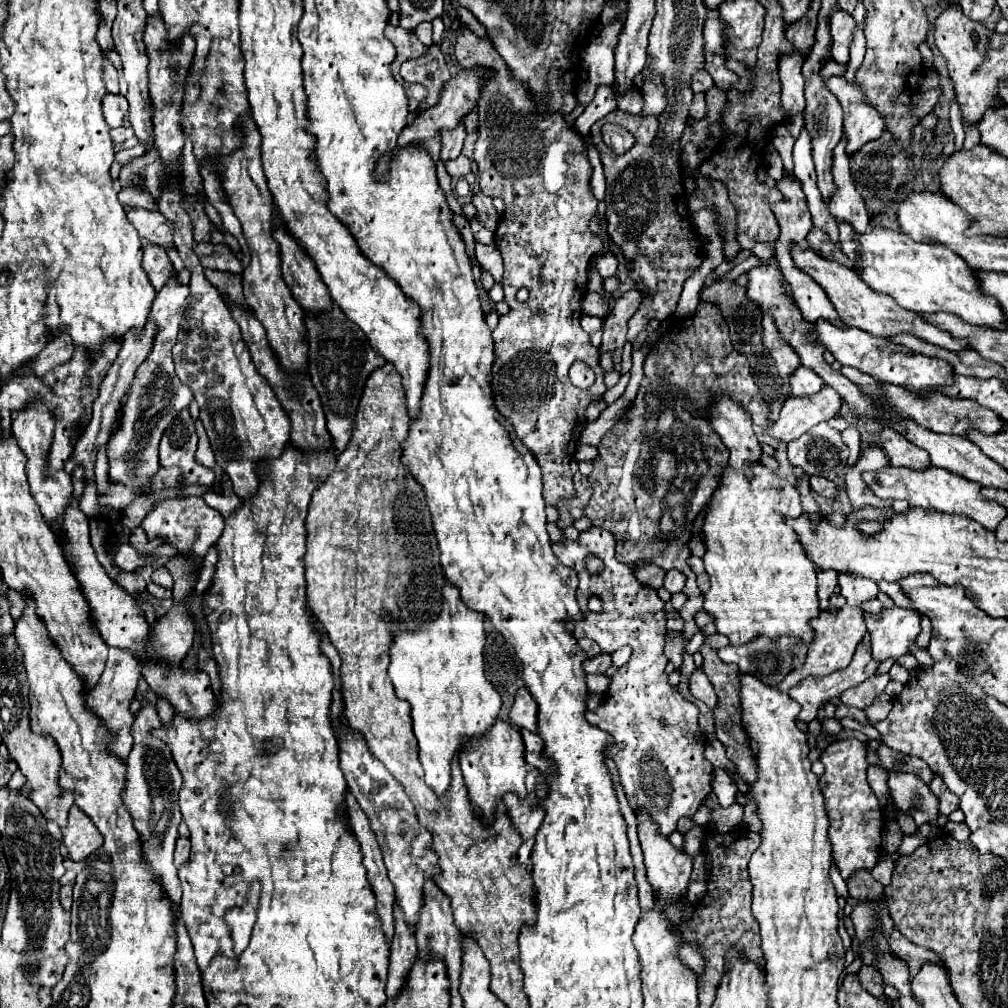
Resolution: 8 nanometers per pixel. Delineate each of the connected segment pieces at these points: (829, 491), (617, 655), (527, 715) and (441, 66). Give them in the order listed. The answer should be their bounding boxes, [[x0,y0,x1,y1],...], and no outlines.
[[810,477,838,499],[612,645,632,667],[510,687,536,731],[400,45,450,109]]

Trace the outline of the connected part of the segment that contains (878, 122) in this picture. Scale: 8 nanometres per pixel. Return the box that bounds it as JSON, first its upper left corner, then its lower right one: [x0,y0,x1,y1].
[826,75,886,155]

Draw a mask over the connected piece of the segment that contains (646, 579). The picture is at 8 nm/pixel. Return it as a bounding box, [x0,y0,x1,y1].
[634,565,664,589]

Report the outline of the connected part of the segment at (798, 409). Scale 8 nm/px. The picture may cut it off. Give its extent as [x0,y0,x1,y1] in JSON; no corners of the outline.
[766,387,842,443]

